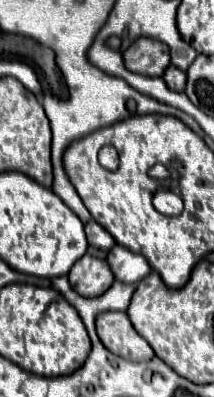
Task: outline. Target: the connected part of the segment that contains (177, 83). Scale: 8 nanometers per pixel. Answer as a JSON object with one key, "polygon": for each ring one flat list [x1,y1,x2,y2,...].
{"polygon":[[169,65,169,67,165,69,165,73,163,73,163,79,165,79,165,83,167,83,173,91,183,91,183,89,185,89,187,75,185,75,181,69,177,69,175,65]]}

